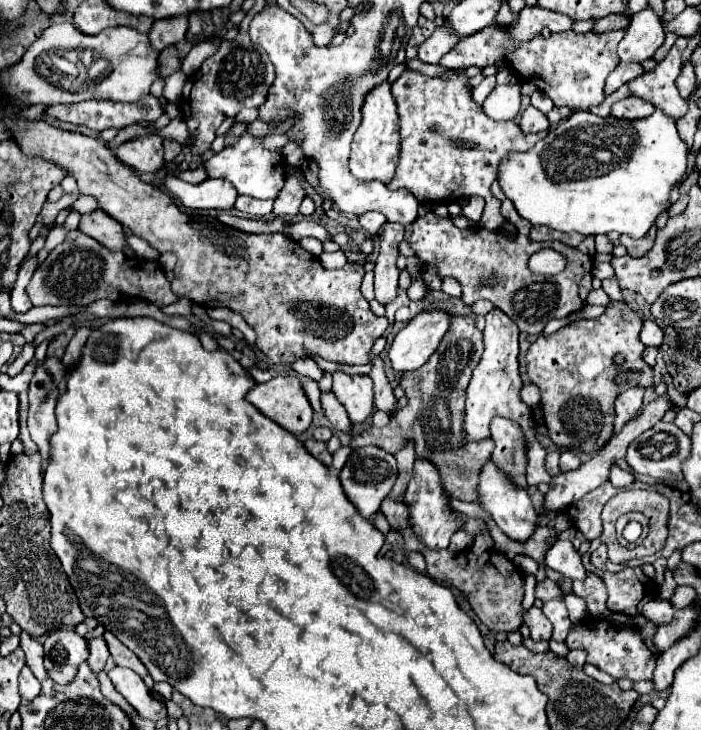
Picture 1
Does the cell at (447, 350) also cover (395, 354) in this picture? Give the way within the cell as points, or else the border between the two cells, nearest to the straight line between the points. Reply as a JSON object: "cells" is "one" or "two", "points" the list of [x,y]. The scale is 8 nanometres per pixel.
{"cells":"two","points":[[403,372],[420,369],[422,365],[428,362],[428,359],[436,351],[444,335],[448,332],[453,316]]}

